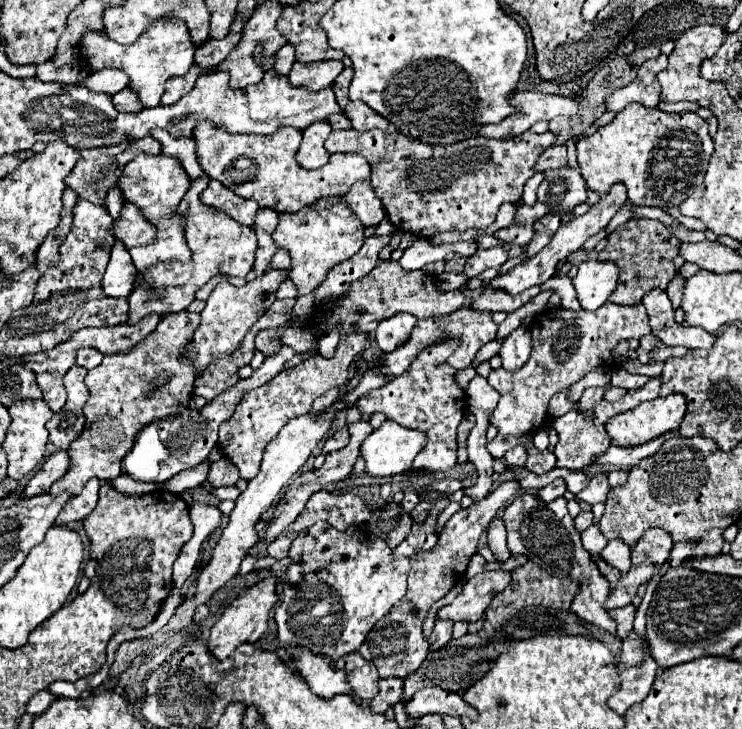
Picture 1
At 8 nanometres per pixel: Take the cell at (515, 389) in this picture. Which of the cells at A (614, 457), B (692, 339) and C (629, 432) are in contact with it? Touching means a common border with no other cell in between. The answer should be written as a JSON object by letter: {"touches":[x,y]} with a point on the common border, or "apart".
{"A":"apart","B":{"touches":[647,315]},"C":"apart"}

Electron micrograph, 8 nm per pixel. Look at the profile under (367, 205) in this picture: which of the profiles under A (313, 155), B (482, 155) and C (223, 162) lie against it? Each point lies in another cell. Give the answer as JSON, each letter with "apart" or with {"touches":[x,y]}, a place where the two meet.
{"A":"apart","B":{"touches":[378,198]},"C":{"touches":[340,195]}}

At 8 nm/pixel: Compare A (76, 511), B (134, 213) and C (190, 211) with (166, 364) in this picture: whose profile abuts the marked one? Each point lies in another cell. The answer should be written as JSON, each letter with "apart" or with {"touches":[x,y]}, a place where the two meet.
{"A":{"touches":[85,484]},"B":"apart","C":{"touches":[173,312]}}

